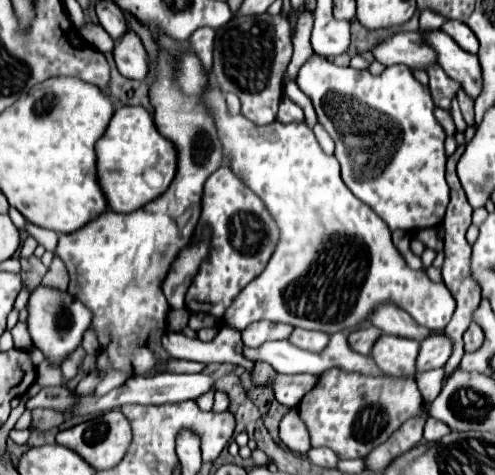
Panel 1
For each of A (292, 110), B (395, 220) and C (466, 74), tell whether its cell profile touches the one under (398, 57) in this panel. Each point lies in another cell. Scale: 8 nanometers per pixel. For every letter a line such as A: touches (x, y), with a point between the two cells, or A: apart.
A: apart
B: touches (400, 63)
C: touches (428, 45)

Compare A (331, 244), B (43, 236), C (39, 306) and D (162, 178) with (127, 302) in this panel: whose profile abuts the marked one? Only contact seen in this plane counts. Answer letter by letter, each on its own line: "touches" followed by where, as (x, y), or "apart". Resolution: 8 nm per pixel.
A: touches (201, 92)
B: touches (57, 242)
C: touches (84, 305)
D: touches (174, 174)

